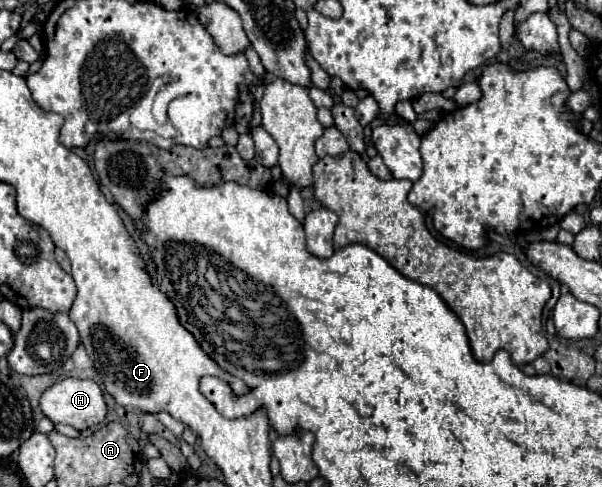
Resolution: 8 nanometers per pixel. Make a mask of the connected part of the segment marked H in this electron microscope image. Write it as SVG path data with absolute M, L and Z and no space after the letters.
M62 379L42 393L40 409L54 423L72 425L78 431L100 425L106 419L106 401L100 385L92 379Z

